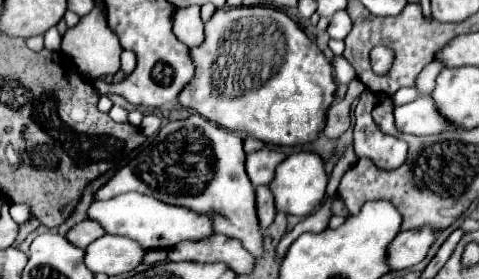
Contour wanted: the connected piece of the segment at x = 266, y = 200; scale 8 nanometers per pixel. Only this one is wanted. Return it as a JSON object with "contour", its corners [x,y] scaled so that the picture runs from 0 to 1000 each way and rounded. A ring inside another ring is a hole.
{"contour":[[[537,667],[537,774],[545,774],[545,817],[566,810],[574,767],[574,717],[562,667]]]}

